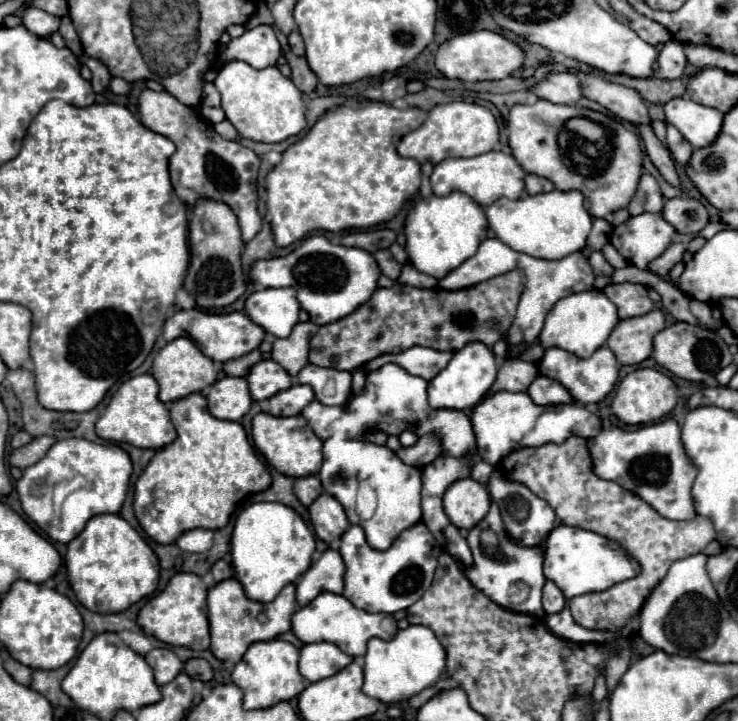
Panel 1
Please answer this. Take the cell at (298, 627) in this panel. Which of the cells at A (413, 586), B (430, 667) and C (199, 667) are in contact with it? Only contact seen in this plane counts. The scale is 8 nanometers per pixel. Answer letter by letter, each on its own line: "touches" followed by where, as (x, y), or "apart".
A: touches (364, 609)
B: touches (381, 639)
C: apart

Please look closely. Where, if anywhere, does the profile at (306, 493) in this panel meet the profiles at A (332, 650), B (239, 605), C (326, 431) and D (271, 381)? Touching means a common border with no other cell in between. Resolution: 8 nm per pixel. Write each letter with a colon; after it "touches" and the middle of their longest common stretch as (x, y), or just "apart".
A: apart
B: apart
C: apart
D: apart

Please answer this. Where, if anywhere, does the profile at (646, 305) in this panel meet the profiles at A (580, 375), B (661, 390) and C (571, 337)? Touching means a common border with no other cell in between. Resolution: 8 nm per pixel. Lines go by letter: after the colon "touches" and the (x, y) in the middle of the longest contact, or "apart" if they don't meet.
A: apart
B: apart
C: touches (612, 302)

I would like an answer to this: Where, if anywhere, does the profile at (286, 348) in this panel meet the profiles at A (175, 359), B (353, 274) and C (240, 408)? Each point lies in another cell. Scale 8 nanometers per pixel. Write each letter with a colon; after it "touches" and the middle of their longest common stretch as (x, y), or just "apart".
A: apart
B: touches (314, 323)
C: apart

